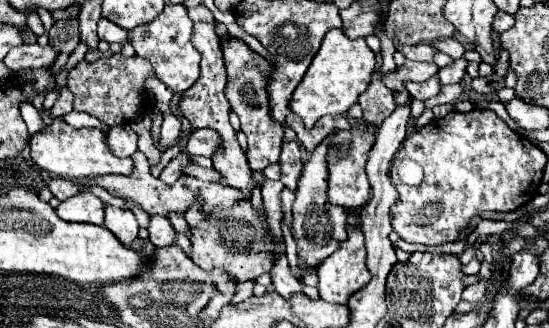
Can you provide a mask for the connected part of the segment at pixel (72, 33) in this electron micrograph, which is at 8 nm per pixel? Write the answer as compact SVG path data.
M60 23L60 27L52 27L48 35L50 35L50 43L56 43L56 47L64 51L64 55L60 55L60 63L56 63L56 67L50 67L56 75L56 71L60 71L62 65L68 61L70 51L74 51L76 45L80 43L80 37L76 35L76 23Z

